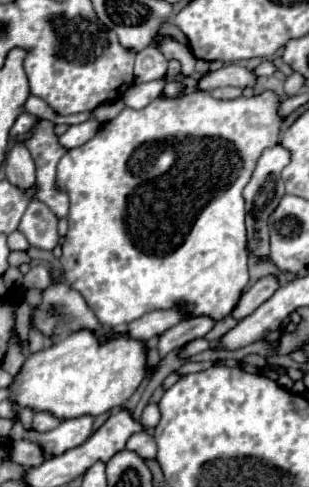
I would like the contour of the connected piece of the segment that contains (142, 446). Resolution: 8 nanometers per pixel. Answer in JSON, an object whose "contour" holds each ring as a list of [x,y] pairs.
{"contour":[[[145,431],[135,433],[129,441],[127,441],[127,449],[139,453],[143,459],[155,459],[157,457],[157,445],[153,441],[153,437]]]}

